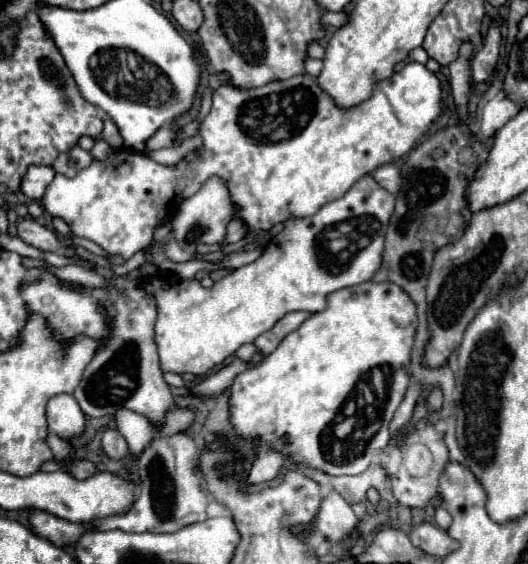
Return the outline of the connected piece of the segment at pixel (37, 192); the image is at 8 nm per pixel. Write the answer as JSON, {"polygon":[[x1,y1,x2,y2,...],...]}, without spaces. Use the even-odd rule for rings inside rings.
{"polygon":[[31,165,21,181,21,193,33,201,39,201,45,193,45,187,53,181,55,171,45,165]]}

